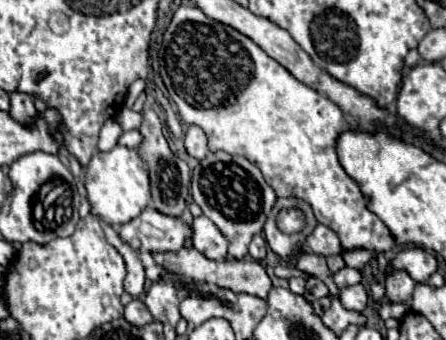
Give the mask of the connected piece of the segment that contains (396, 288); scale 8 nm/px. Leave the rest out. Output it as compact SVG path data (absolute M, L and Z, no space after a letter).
M395 271L393 275L385 277L385 285L387 285L387 297L393 303L405 303L413 299L413 289L415 289L415 281L401 271Z

